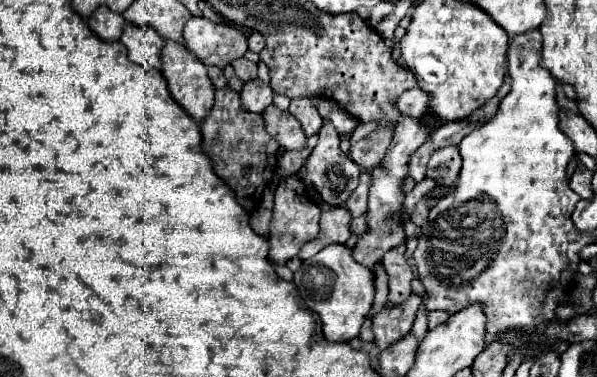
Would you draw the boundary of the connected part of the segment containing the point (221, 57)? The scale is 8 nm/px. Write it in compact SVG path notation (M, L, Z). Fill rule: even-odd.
M193 16L185 24L185 46L207 66L227 66L241 58L247 48L245 32L231 22L211 22Z

